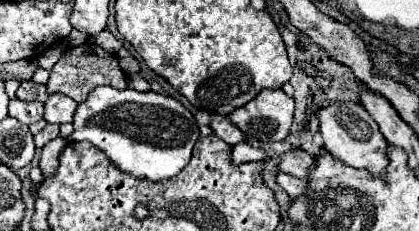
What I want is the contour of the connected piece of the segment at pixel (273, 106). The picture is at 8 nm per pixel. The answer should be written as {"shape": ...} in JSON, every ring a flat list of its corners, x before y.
{"shape":[[261,90,251,102,233,110,229,120,235,122,235,126,243,130,249,138,259,142,273,142,273,140,285,140,289,136,293,126,293,110,295,104,289,96,285,96,283,90]]}

